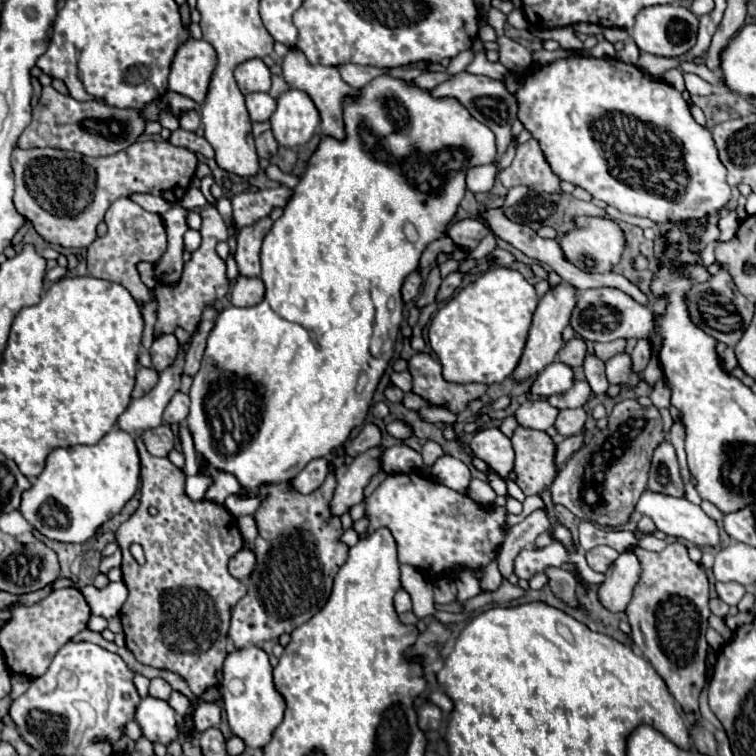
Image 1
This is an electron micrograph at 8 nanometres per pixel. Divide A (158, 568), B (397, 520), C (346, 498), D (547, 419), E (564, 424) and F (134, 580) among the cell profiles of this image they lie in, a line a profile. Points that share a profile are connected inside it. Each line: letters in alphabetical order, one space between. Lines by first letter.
A F
B
C
D
E

